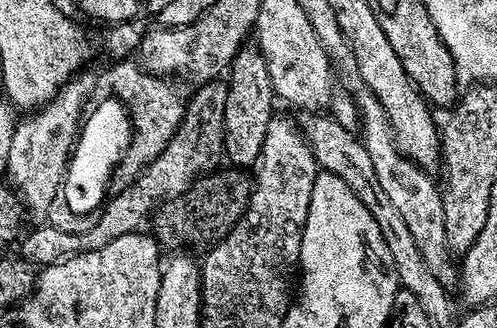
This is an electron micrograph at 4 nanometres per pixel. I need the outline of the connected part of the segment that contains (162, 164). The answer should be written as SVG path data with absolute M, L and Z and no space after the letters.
M216 81L205 82L196 88L197 91L187 100L184 119L166 149L162 149L162 153L150 161L145 171L121 195L112 195L103 204L94 229L84 233L64 233L49 225L36 225L29 235L27 232L19 240L19 254L33 265L47 265L67 259L69 255L102 249L102 245L110 245L112 239L139 232L140 222L148 214L149 218L161 203L183 195L199 176L217 170L221 166L220 159L222 163L225 158L224 102L228 88Z

